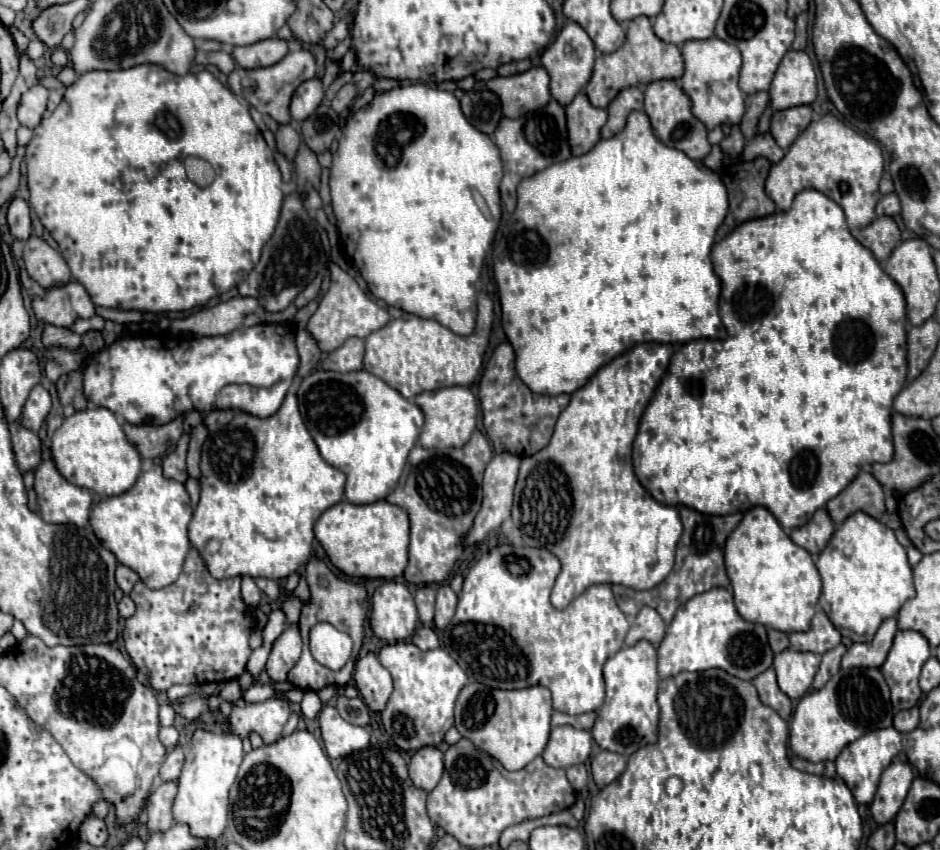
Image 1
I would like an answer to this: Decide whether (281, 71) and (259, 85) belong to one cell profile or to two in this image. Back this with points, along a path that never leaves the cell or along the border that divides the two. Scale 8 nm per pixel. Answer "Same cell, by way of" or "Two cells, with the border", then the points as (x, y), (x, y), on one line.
Same cell, by way of (271, 84)

